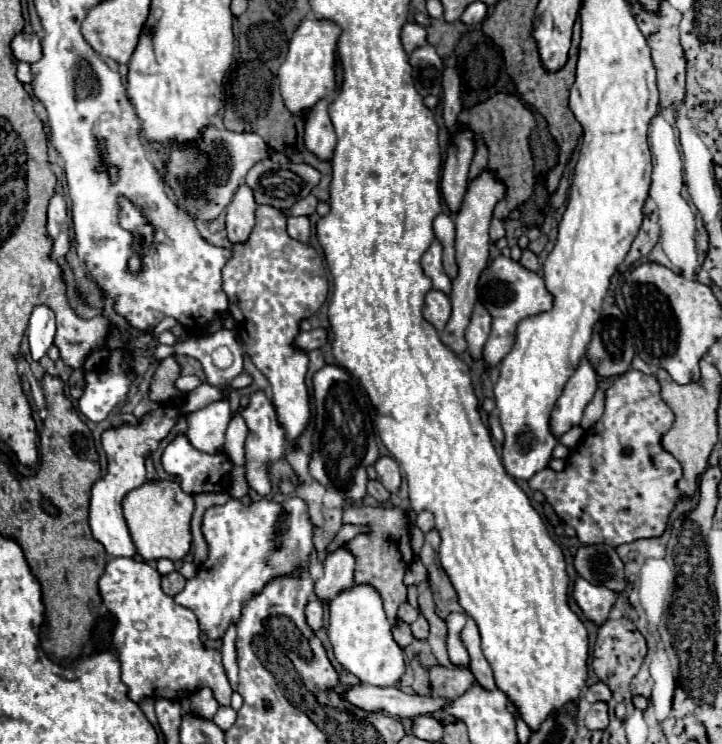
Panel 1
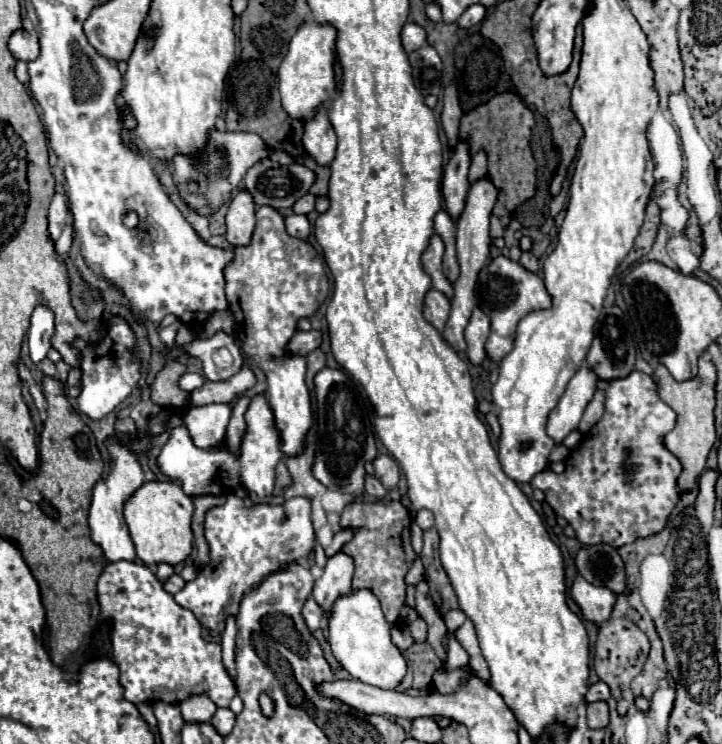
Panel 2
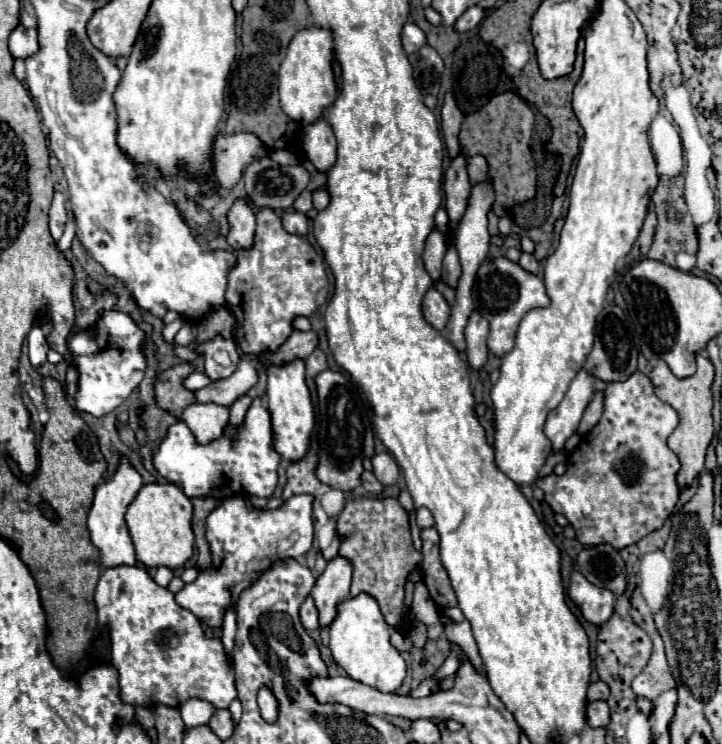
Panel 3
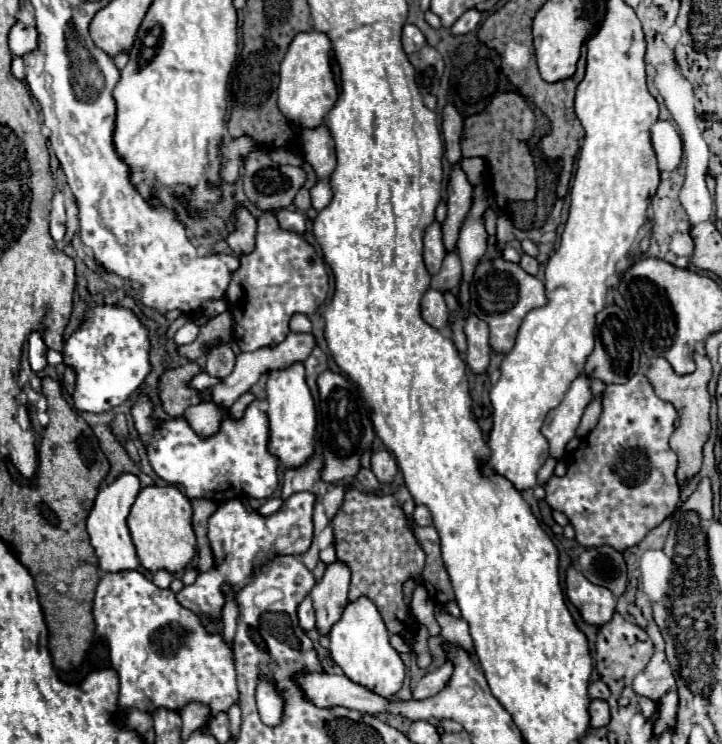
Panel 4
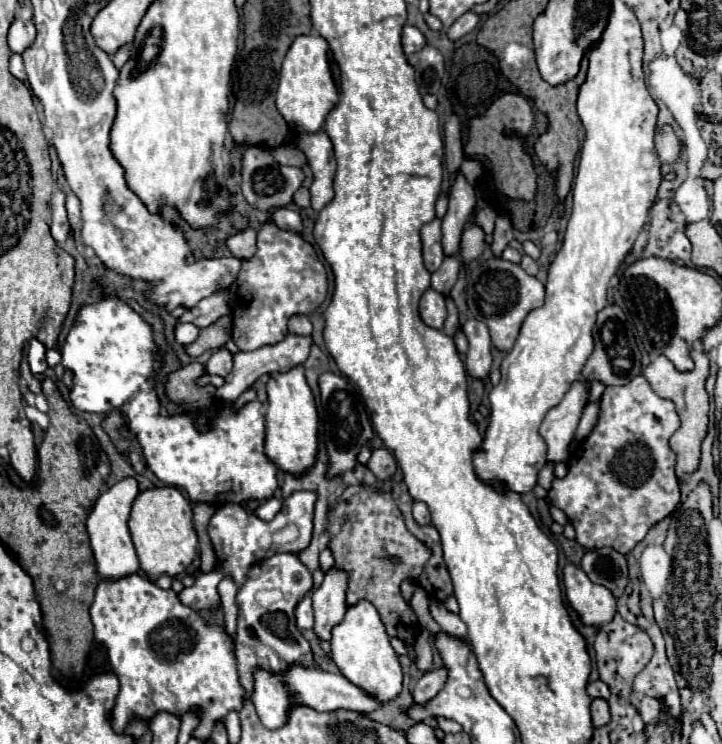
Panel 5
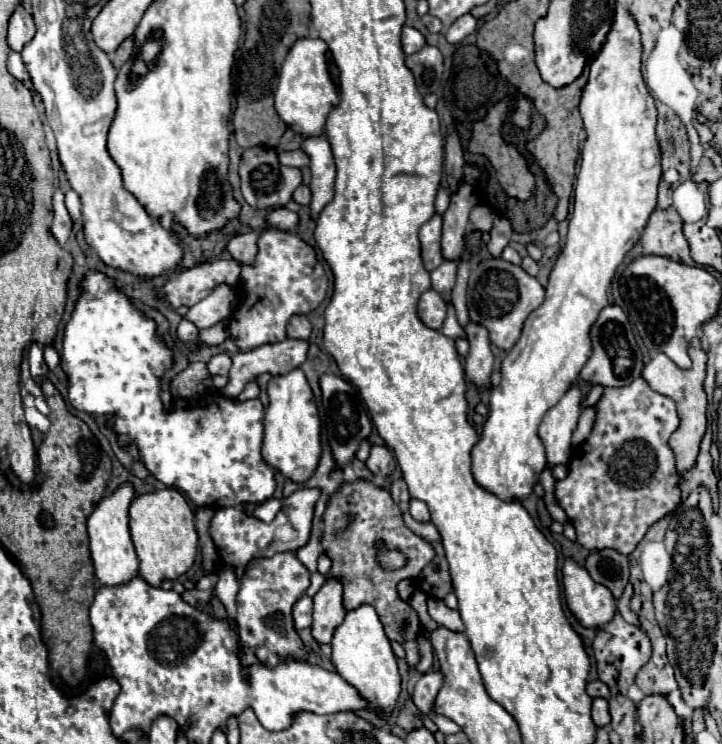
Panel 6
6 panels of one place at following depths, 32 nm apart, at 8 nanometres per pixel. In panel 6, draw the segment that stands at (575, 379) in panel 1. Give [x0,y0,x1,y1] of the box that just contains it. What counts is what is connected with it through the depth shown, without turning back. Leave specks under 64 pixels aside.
[538,386,582,466]

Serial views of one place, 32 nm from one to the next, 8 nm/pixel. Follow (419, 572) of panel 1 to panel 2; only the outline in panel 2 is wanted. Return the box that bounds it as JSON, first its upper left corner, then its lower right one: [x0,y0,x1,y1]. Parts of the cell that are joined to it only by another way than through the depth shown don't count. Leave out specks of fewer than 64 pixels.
[405,558,426,585]

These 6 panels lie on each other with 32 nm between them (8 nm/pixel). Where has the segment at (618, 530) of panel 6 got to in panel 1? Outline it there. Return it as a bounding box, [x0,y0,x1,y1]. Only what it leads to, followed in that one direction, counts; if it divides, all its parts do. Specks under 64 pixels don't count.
[528,368,682,548]

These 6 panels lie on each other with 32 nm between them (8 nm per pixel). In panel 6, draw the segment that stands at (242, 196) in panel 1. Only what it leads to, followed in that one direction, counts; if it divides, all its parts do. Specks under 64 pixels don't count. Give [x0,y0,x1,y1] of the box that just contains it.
[228,232,258,264]

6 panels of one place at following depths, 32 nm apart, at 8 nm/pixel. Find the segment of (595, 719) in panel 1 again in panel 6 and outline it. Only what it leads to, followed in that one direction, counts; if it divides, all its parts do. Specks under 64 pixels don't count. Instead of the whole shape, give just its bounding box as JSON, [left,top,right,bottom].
[592,698,610,726]

